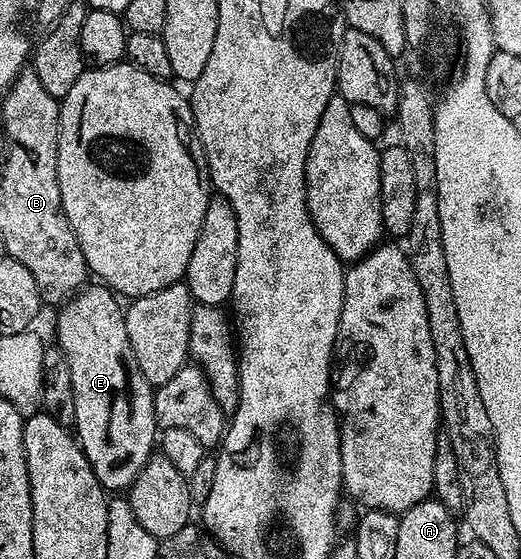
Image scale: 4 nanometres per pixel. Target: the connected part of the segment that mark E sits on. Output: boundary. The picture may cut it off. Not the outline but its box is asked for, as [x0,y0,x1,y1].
[56,284,156,492]

